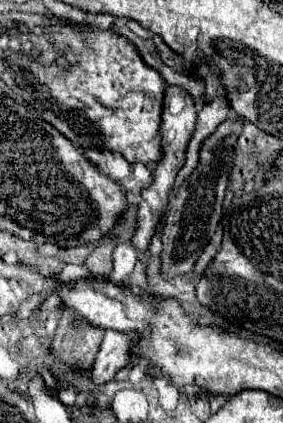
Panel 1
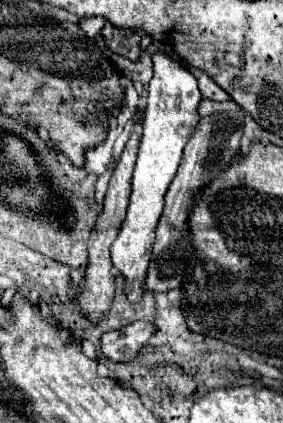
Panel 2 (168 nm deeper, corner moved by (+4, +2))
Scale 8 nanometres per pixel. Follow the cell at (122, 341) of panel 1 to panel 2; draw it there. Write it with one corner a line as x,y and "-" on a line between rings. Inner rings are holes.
133,322
119,330
105,332
101,336
101,352
111,362
131,362
137,358
143,344
153,336
151,322

